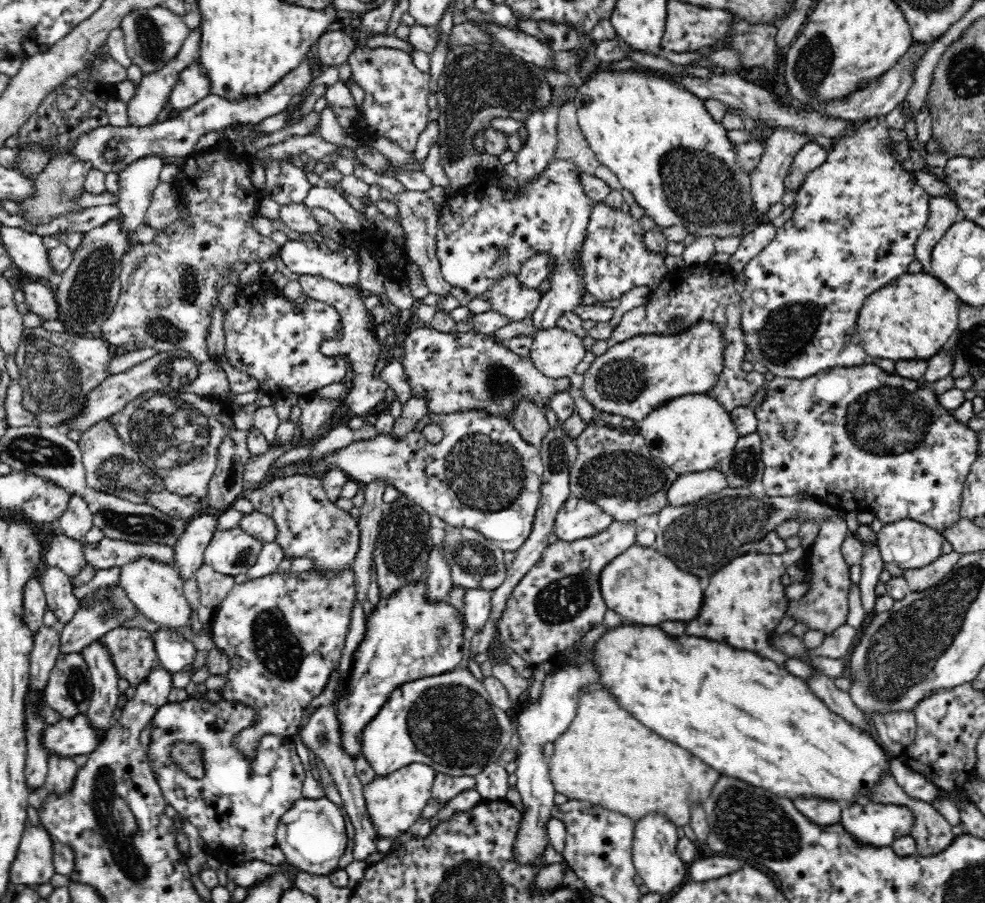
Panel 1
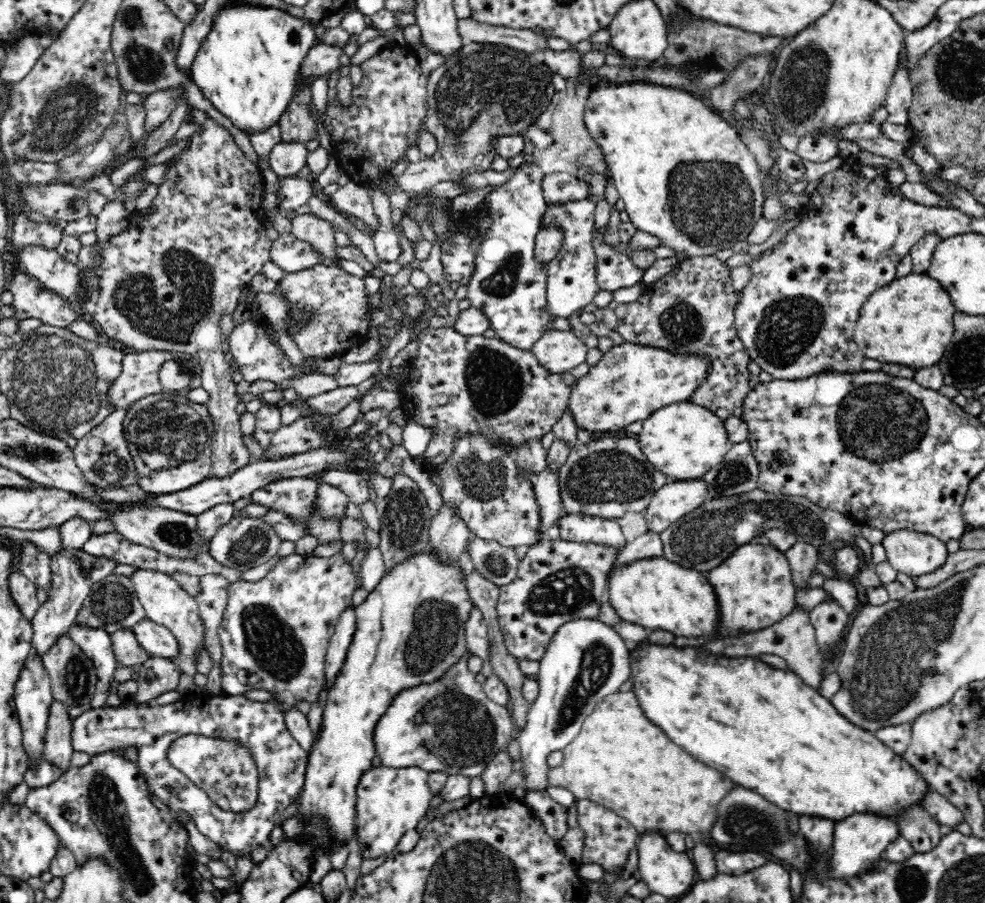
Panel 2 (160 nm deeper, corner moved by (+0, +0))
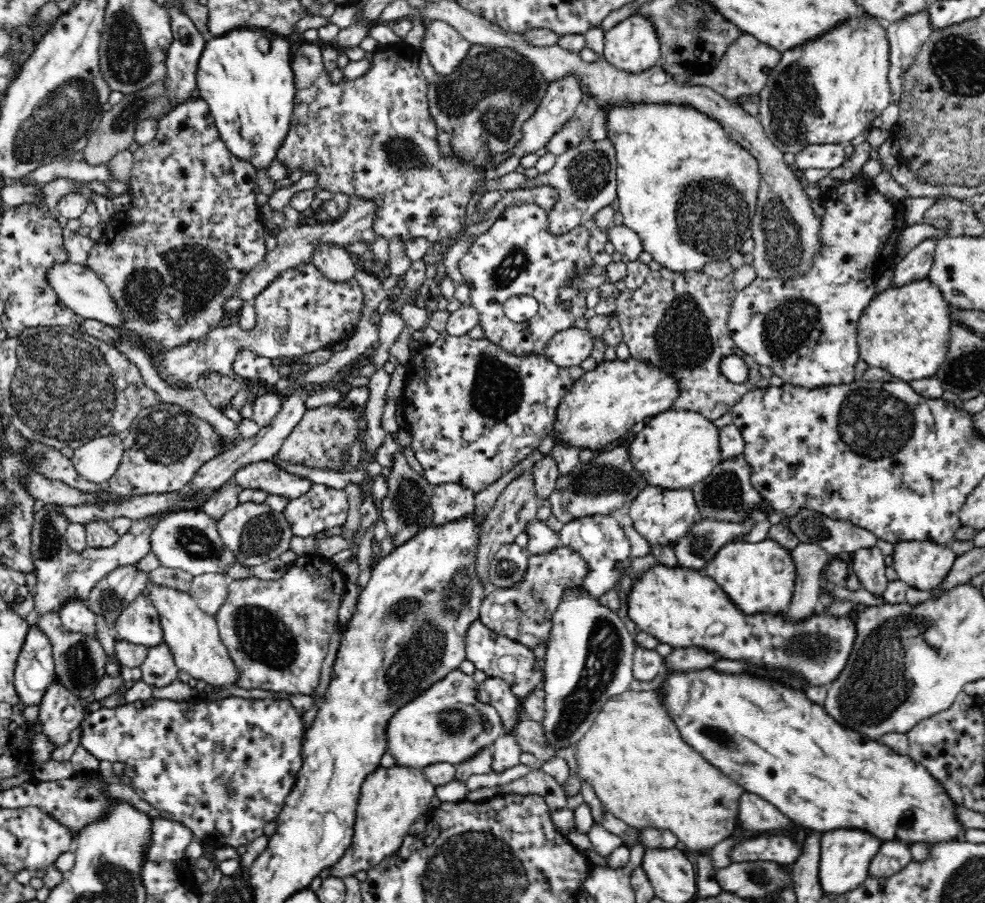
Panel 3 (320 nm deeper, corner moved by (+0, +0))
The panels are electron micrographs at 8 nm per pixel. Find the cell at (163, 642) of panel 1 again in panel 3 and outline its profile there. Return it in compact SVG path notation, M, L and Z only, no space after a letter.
M144 590L132 603L108 621L114 642L126 641L135 645L156 646L163 640L158 609Z

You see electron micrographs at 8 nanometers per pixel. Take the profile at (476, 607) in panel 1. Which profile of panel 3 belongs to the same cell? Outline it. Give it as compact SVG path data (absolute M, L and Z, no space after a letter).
M476 619L467 630L465 638L465 659L474 663L474 667L482 670L488 677L498 677L512 685L514 697L525 699L536 689L540 689L545 681L542 663L536 659L533 648L516 642L504 635L496 634L488 629L480 619Z

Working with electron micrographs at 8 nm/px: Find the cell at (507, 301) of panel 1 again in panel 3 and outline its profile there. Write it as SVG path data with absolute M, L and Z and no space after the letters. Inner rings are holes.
M526 203L504 211L491 228L477 236L466 254L458 262L458 270L466 285L469 286L469 304L478 313L478 325L483 331L484 339L502 347L512 355L538 354L544 355L549 340L558 332L574 327L576 322L584 318L586 312L586 290L579 290L576 281L583 279L590 269L598 268L593 260L594 254L588 246L590 229L584 223L570 232L553 234L548 226L549 211L536 205ZM528 294L536 298L539 309L536 316L524 322L514 322L504 313L504 304L508 298ZM564 300L571 301L571 307L564 311L560 305Z

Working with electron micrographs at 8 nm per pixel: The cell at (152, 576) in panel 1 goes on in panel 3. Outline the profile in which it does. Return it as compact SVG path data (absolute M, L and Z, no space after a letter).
M148 583L145 590L150 595L150 601L154 603L154 607L158 609L163 640L170 647L179 670L187 672L197 681L204 680L216 690L229 686L238 687L242 684L239 670L220 638L215 616L202 611L187 592L179 592L173 588L152 585L152 583Z

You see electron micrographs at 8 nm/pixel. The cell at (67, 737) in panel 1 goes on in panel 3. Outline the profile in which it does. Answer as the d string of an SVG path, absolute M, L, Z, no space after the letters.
M229 696L221 701L204 703L201 700L178 702L170 699L157 699L151 697L147 700L136 700L126 703L116 709L100 707L92 711L86 719L81 722L84 736L81 746L92 756L98 758L104 765L113 762L124 763L124 773L130 778L129 786L136 794L148 802L153 808L152 813L156 817L184 824L192 831L195 838L202 840L206 845L212 846L238 846L249 845L253 840L264 834L263 828L266 822L275 820L284 806L286 797L294 780L298 776L298 770L302 766L302 742L305 736L303 715L306 710L294 707L290 699L246 699L238 696Z

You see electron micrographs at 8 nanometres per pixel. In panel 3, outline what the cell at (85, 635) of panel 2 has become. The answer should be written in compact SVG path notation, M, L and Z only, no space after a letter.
M69 599L58 611L61 623L71 632L85 632L96 636L94 613L88 608L84 599Z

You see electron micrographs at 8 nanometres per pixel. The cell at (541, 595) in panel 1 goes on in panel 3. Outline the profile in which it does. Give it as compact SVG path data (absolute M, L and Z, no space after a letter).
M566 547L555 548L551 553L530 555L524 578L510 588L491 588L482 600L480 622L496 634L507 636L534 648L547 640L553 625L552 617L561 604L568 586L583 586L586 563L578 551Z

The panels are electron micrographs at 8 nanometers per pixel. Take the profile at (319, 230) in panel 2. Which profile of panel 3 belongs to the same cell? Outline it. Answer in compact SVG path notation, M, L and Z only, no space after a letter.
M320 245L311 264L332 282L348 282L356 276L355 257L346 249L334 245Z

